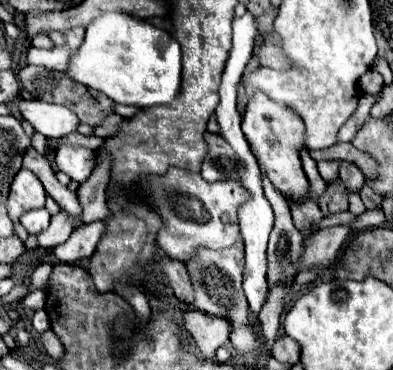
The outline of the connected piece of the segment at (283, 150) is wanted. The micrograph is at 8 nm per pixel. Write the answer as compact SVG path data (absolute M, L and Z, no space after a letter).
M256 92L256 96L252 96L246 106L242 118L242 132L248 144L254 148L262 172L270 178L276 190L294 200L310 194L308 178L300 162L300 150L304 148L304 122L300 120L300 116L296 116L296 112L292 112L292 108L284 108L274 100L268 100L268 96L264 96L262 92Z

